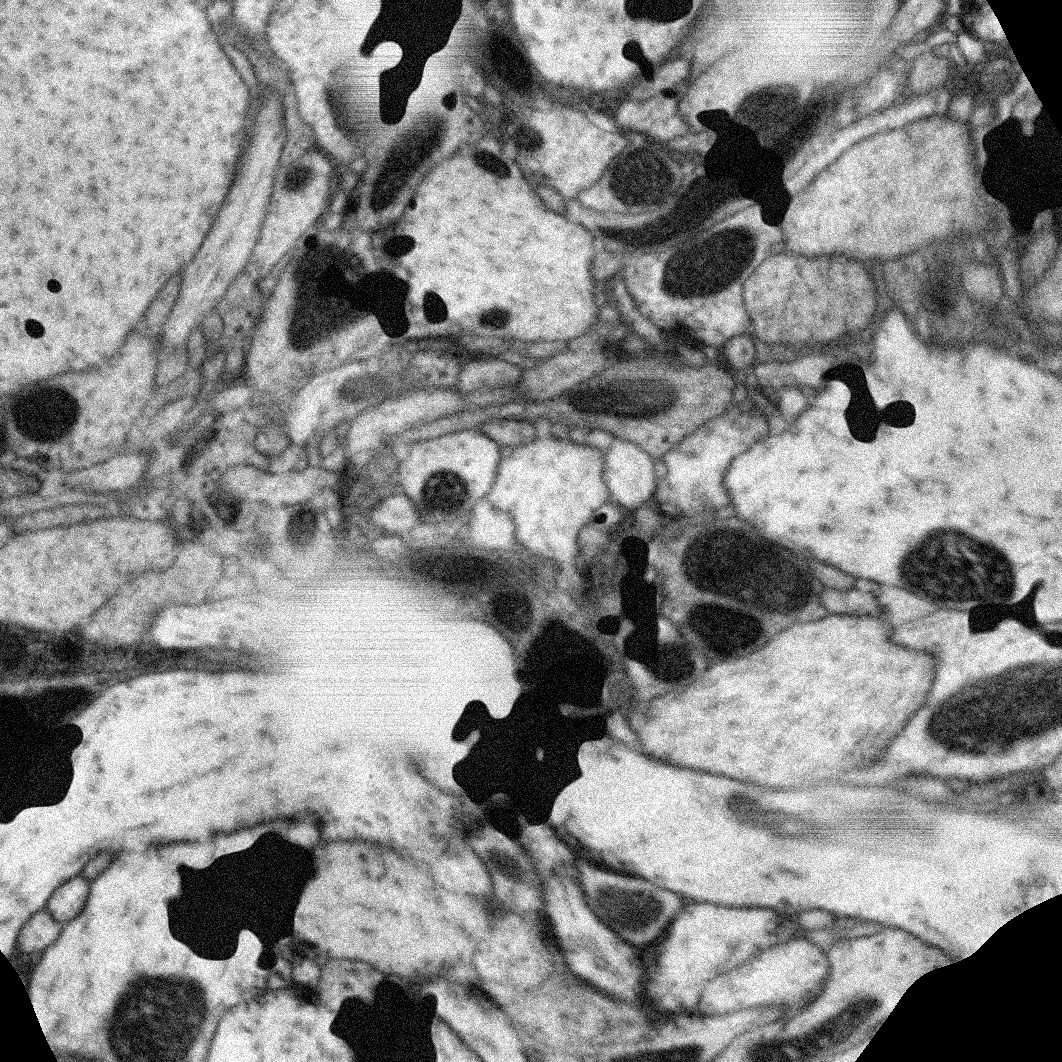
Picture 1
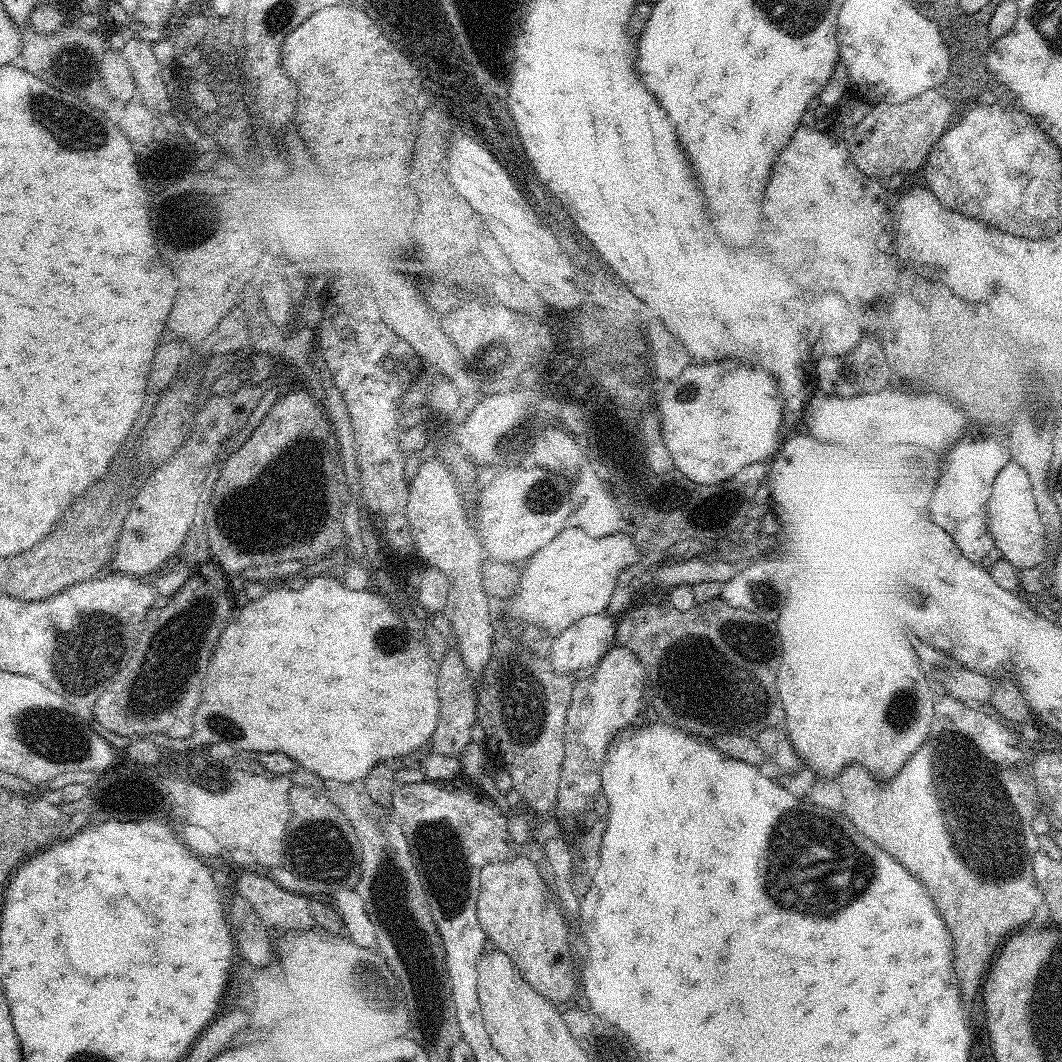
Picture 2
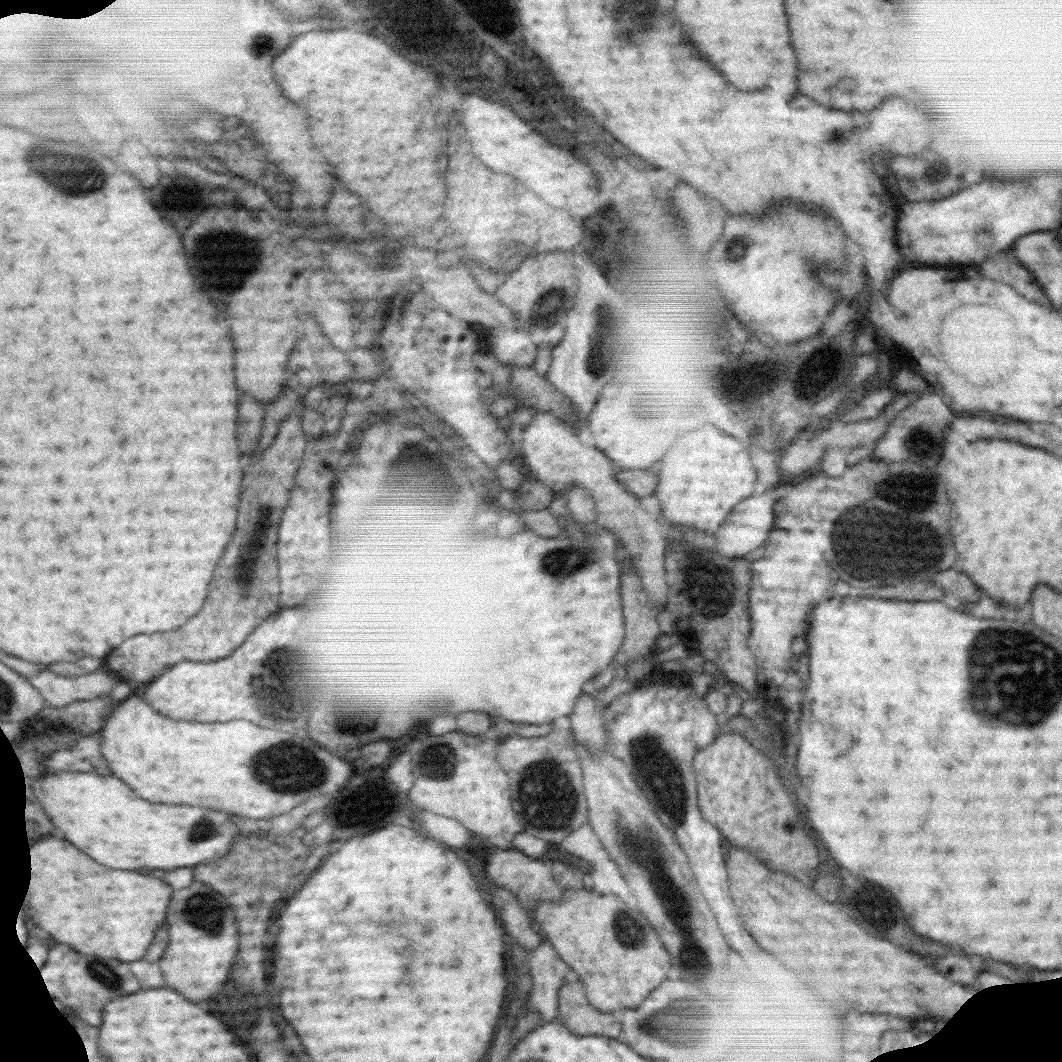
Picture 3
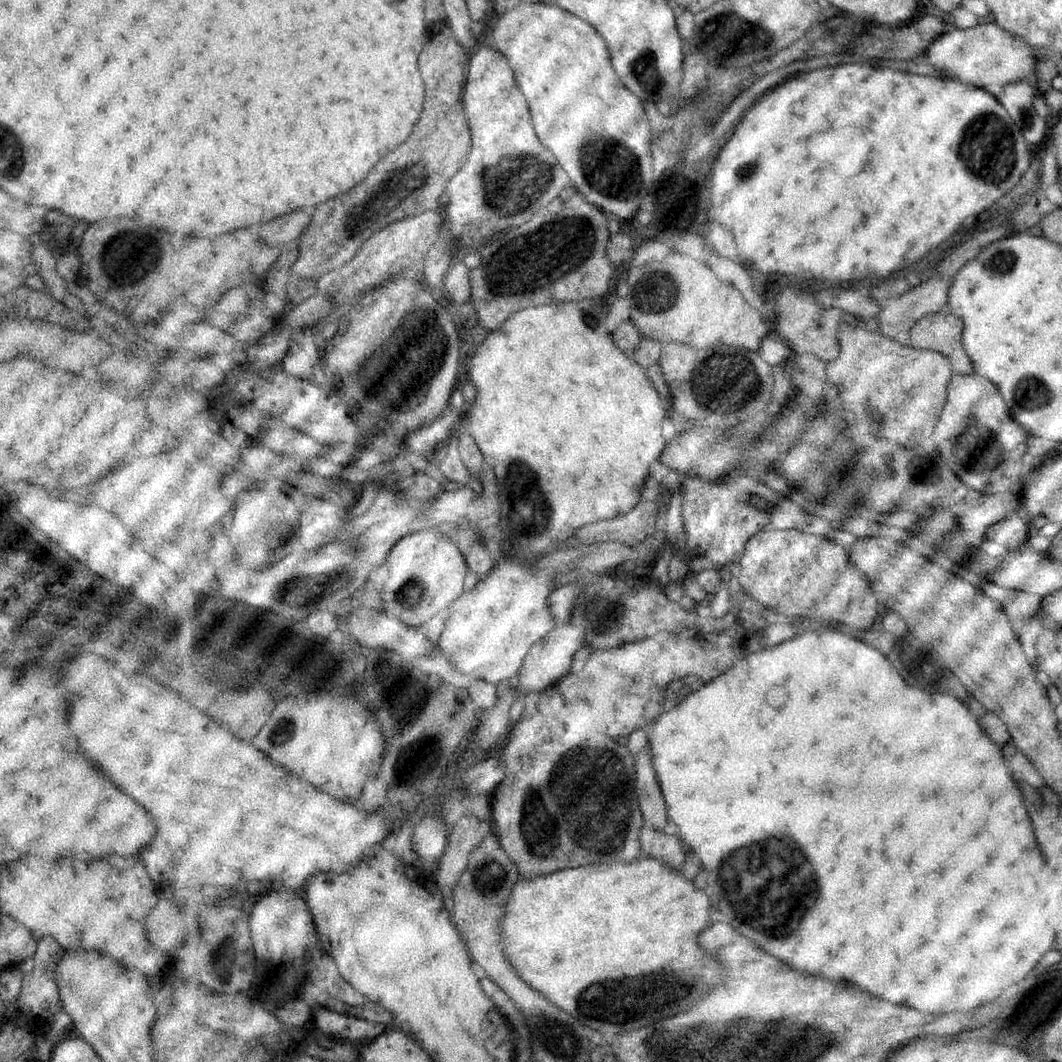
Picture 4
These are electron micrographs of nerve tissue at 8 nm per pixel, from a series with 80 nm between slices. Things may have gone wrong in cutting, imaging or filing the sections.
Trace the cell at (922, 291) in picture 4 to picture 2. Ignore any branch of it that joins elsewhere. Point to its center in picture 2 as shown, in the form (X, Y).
(274, 999)

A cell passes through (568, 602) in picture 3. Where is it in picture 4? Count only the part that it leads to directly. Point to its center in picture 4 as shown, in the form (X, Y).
(570, 425)

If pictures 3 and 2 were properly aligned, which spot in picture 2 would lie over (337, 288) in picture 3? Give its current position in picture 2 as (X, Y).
(281, 266)

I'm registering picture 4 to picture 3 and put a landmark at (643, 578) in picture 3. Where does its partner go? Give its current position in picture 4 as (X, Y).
(570, 551)

